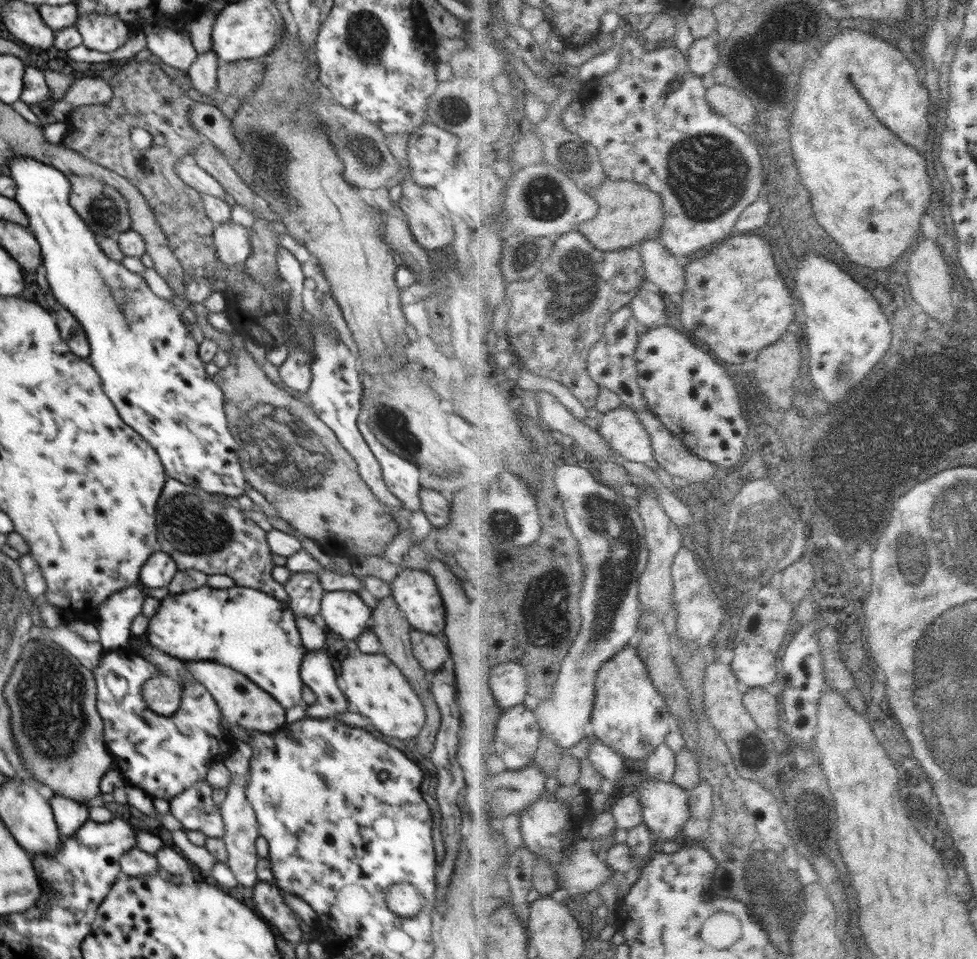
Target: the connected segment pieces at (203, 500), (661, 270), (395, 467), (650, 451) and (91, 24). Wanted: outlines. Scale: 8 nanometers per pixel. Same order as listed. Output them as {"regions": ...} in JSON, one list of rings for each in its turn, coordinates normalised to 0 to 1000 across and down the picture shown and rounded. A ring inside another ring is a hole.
{"regions":[[[[171,498],[160,529],[160,546],[162,553],[163,574],[178,583],[183,594],[203,594],[209,599],[232,599],[242,610],[260,613],[296,630],[296,621],[290,610],[278,604],[279,577],[273,566],[273,555],[262,547],[262,544],[248,536],[235,542],[231,534],[231,521],[225,516],[217,516],[210,511],[191,507]]],[[[676,248],[660,250],[656,255],[661,277],[661,293],[671,301],[671,307],[700,308],[704,298],[702,277],[682,258]]],[[[365,440],[365,445],[371,452],[375,463],[383,472],[389,483],[391,497],[397,511],[410,523],[414,530],[420,534],[426,534],[430,528],[429,487],[414,480],[410,475],[399,471],[379,448],[376,441]]],[[[637,423],[619,432],[614,438],[614,452],[641,479],[669,487],[675,485],[669,478],[669,465],[667,465],[665,452],[661,443],[657,442],[651,429]]],[[[102,14],[80,17],[77,28],[84,36],[86,48],[92,52],[100,52],[100,54],[117,54],[136,35],[126,21],[115,16],[103,16]]]]}

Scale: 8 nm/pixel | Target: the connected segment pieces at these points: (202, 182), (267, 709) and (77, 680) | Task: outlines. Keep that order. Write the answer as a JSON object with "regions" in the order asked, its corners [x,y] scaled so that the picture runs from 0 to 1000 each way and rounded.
{"regions":[[[[195,166],[181,167],[179,178],[191,193],[202,197],[204,201],[208,200],[229,209],[232,201],[230,194]]],[[[188,689],[187,693],[219,727],[226,742],[226,756],[232,763],[241,765],[241,761],[247,758],[278,765],[293,754],[292,738],[279,726],[276,726],[276,723],[270,722],[247,701],[242,701],[228,692],[212,689]]],[[[46,664],[30,665],[8,708],[4,724],[12,740],[11,762],[19,776],[26,804],[40,816],[51,821],[57,829],[93,840],[94,834],[104,828],[101,821],[104,810],[118,796],[105,771],[105,751],[99,739],[99,715],[95,700]]]]}

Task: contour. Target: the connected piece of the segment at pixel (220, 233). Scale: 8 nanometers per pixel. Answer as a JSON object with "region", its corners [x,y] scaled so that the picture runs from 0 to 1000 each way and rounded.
{"region":[[[235,227],[220,237],[220,260],[229,279],[248,277],[258,265],[256,241]]]}

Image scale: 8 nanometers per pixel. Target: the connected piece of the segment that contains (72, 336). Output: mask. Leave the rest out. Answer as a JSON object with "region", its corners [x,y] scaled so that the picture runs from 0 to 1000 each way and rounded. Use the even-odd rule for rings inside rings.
{"region":[[[57,317],[56,322],[56,335],[62,352],[70,359],[74,368],[90,375],[92,365],[86,343],[82,340],[78,332],[76,332],[76,328],[62,317]]]}

